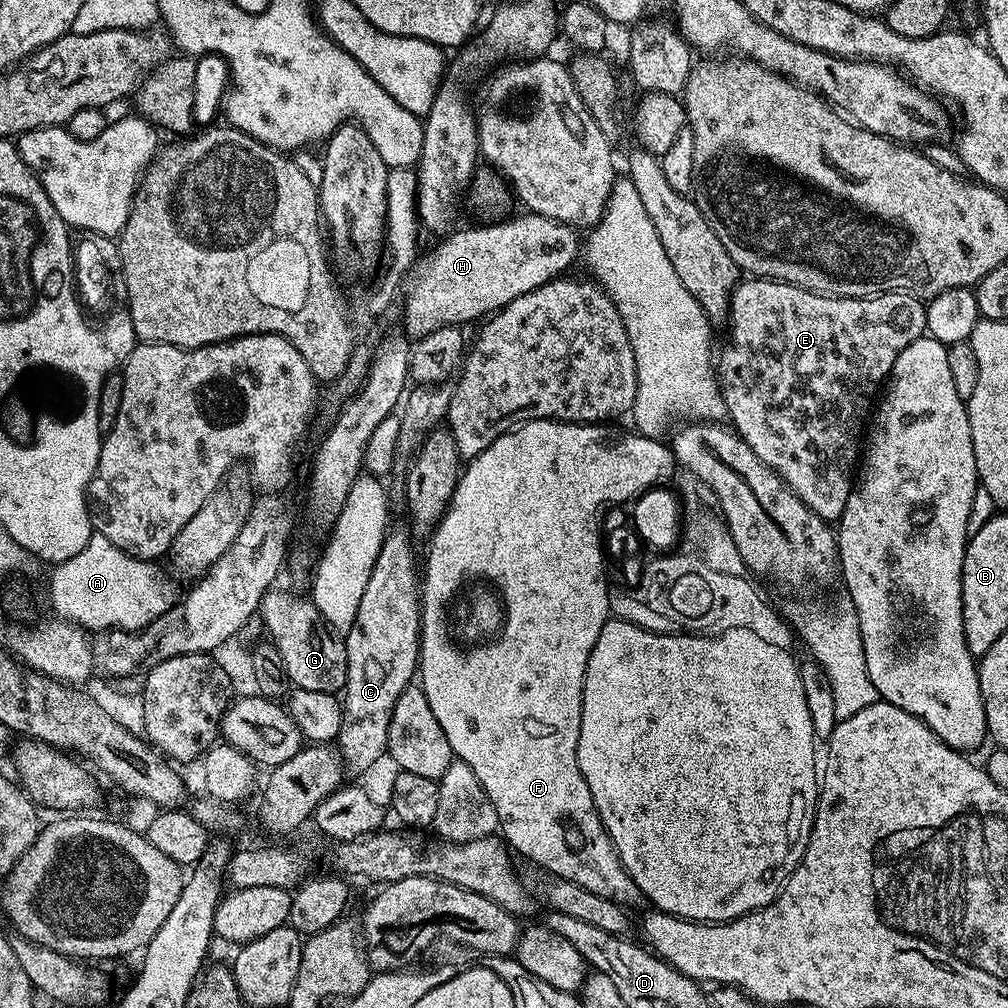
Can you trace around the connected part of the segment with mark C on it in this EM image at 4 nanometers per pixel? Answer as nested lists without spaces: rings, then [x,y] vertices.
[[[395,528],[385,535],[358,614],[344,636],[347,682],[342,694],[344,722],[336,744],[349,771],[364,772],[385,757],[393,708],[419,669],[422,596],[418,560],[416,564],[411,531]]]

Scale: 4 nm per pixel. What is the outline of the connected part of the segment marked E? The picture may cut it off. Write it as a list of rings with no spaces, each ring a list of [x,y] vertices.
[[[744,278],[737,283],[735,290],[732,292],[732,301],[728,303],[728,319],[726,321],[726,329],[728,328],[728,341],[724,344],[724,349],[719,349],[718,355],[714,360],[716,370],[716,380],[720,383],[720,393],[724,399],[724,410],[727,419],[730,421],[731,427],[736,435],[741,436],[746,442],[746,446],[750,446],[750,450],[754,450],[754,454],[758,454],[758,458],[762,458],[762,462],[766,462],[766,466],[770,466],[770,470],[774,470],[784,480],[784,485],[791,490],[810,509],[814,514],[818,514],[823,520],[829,522],[839,521],[840,515],[846,510],[846,502],[850,498],[854,487],[854,473],[858,468],[858,461],[862,456],[862,437],[866,432],[866,421],[869,419],[870,413],[874,408],[874,401],[877,399],[878,393],[881,391],[882,385],[892,374],[892,367],[898,358],[898,354],[902,354],[902,350],[906,350],[906,346],[910,346],[910,342],[914,342],[919,336],[925,335],[928,323],[926,322],[926,314],[924,309],[925,301],[919,296],[913,296],[910,292],[882,292],[878,296],[825,296],[823,292],[811,292],[805,288],[799,288],[796,284],[785,284],[783,280],[769,280],[767,278]]]

